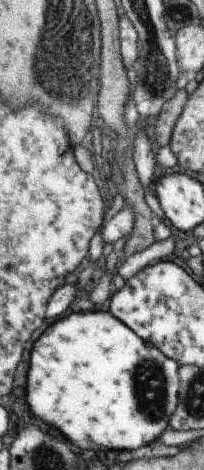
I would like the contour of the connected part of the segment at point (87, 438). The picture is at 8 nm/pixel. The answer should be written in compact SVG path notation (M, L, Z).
M108 309L96 310L86 313L68 313L68 316L58 319L55 323L52 322L48 328L44 330L41 336L34 342L33 352L30 355L30 369L27 377L28 395L27 401L30 401L29 407L32 417L40 419L62 433L63 437L74 442L80 449L93 449L98 447L102 449L114 449L114 451L130 451L138 449L143 445L154 443L158 439L158 435L162 435L162 431L168 429L168 421L170 415L174 413L178 403L178 392L180 378L178 375L179 365L166 357L159 349L156 349L152 344L146 343L141 337L136 335L125 323L122 323L114 314L111 314Z

